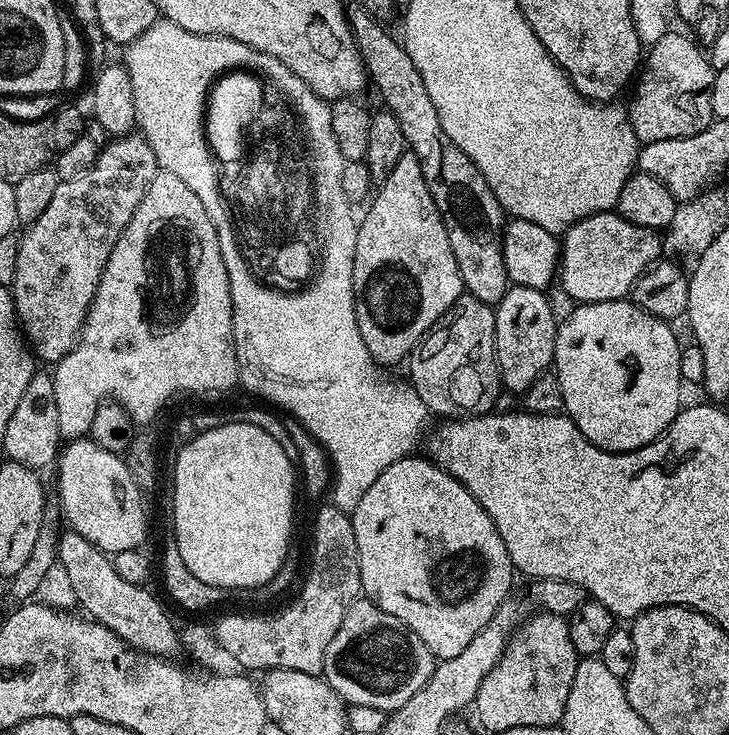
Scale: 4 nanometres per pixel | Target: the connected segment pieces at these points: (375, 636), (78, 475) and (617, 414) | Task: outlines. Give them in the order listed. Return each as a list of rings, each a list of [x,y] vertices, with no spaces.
[[[361,598],[346,610],[342,626],[326,650],[322,676],[349,705],[370,706],[391,714],[426,686],[437,663],[437,657],[414,630],[398,622],[394,614],[386,614],[374,601]]]
[[[90,438],[73,440],[59,453],[58,467],[60,466],[60,501],[58,507],[63,519],[68,520],[67,527],[77,532],[86,542],[90,542],[98,550],[115,554],[122,550],[143,549],[144,539],[148,536],[148,516],[146,505],[140,496],[140,490],[125,461],[117,453],[102,450]]]
[[[631,299],[607,300],[606,302],[594,302],[593,304],[577,303],[576,308],[568,317],[559,321],[556,330],[556,345],[554,346],[554,375],[558,378],[562,398],[564,399],[563,411],[582,430],[582,434],[591,444],[598,446],[607,452],[637,452],[639,448],[645,448],[647,444],[652,444],[659,436],[667,432],[668,427],[674,422],[674,418],[680,413],[682,401],[680,401],[680,388],[682,381],[678,362],[680,361],[681,341],[676,341],[676,336],[672,333],[673,325],[667,320],[660,320],[652,316],[646,310],[633,304]]]

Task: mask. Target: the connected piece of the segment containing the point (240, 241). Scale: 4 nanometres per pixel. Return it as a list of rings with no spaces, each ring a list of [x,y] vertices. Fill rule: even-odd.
[[[163,18],[147,25],[143,31],[129,46],[126,59],[130,86],[134,86],[136,128],[139,135],[150,142],[157,165],[174,174],[174,178],[182,178],[182,182],[202,198],[202,206],[206,206],[206,214],[210,214],[210,222],[214,222],[230,278],[232,337],[236,340],[239,383],[245,384],[254,395],[269,400],[264,401],[269,405],[285,408],[292,415],[289,417],[319,442],[334,469],[331,503],[350,514],[358,502],[362,502],[362,494],[374,486],[378,474],[415,449],[412,447],[416,444],[416,435],[430,413],[411,383],[383,384],[372,373],[374,361],[368,355],[366,342],[362,342],[362,330],[358,330],[356,317],[352,275],[357,225],[354,220],[352,224],[353,205],[346,197],[340,199],[340,222],[332,220],[332,228],[328,228],[328,242],[318,244],[318,238],[312,236],[308,240],[312,246],[312,252],[308,252],[312,260],[312,276],[308,276],[308,282],[312,282],[310,294],[304,292],[300,280],[278,280],[282,272],[282,254],[286,254],[286,246],[300,236],[304,212],[310,208],[310,200],[316,200],[318,138],[316,128],[310,124],[310,108],[306,106],[312,91],[298,74],[278,62],[278,58],[262,54],[237,40],[225,36],[199,36]],[[222,66],[234,68],[236,72],[232,76],[252,78],[260,90],[256,110],[240,134],[240,154],[232,160],[222,158],[214,148],[210,116],[206,116],[200,106],[208,80]],[[250,276],[268,276],[268,282],[252,280]],[[276,280],[288,284],[282,286]],[[262,282],[266,282],[264,288],[258,286]]]

